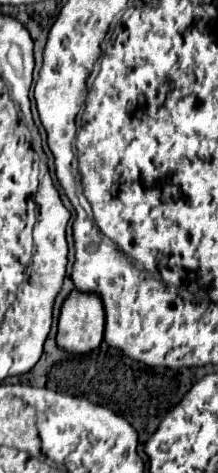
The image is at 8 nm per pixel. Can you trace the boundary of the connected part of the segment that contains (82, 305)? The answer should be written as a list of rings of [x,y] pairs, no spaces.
[[[72,290],[62,306],[58,320],[56,344],[60,350],[72,350],[72,354],[86,354],[102,344],[104,334],[104,308],[96,294],[80,294]]]

